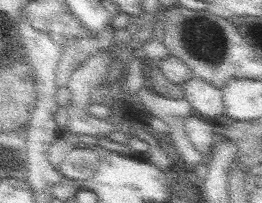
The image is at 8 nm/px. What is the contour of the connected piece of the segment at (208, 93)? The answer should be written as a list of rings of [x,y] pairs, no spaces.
[[[192,75],[182,87],[184,87],[184,99],[190,101],[194,113],[198,113],[202,119],[214,121],[216,117],[224,115],[224,95],[212,83]]]

